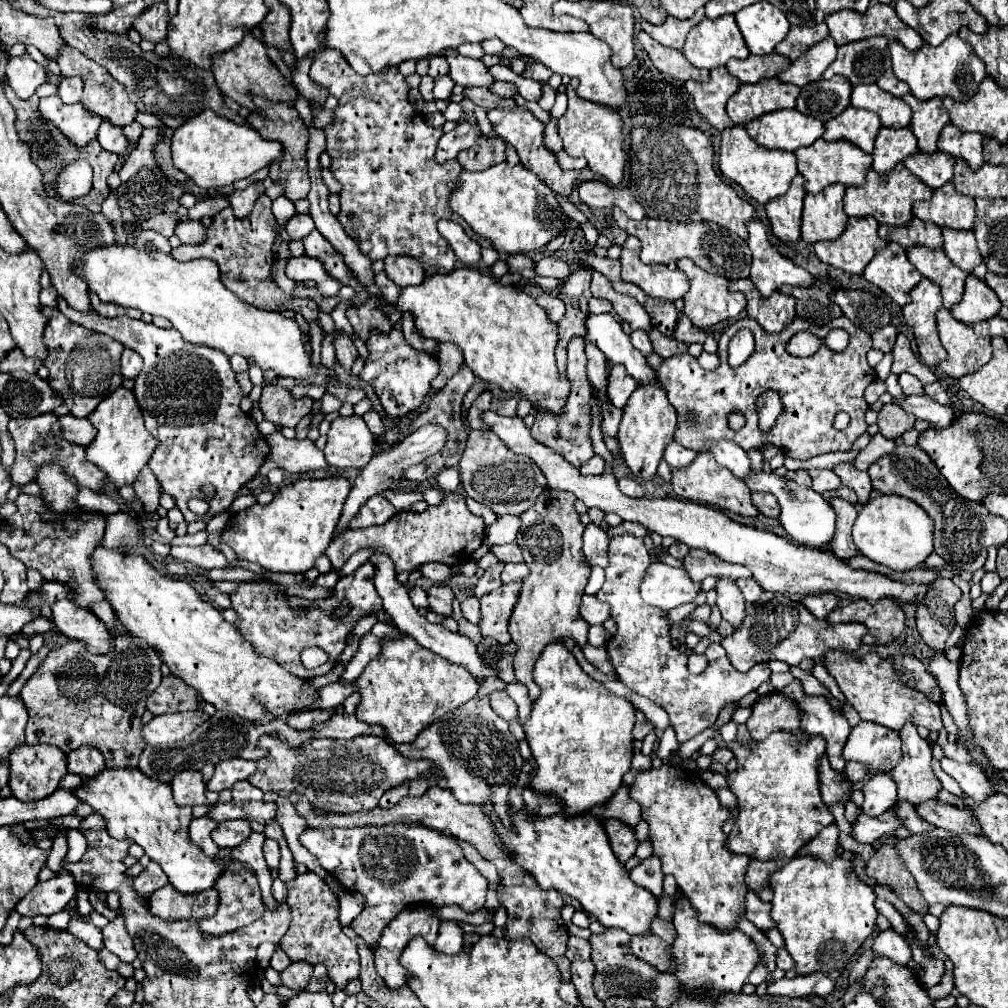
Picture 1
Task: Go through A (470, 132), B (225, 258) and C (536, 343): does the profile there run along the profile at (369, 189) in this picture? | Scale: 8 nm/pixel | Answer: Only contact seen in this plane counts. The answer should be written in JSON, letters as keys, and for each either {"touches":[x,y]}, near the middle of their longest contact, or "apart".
{"A":{"touches":[435,152]},"B":"apart","C":{"touches":[438,273]}}

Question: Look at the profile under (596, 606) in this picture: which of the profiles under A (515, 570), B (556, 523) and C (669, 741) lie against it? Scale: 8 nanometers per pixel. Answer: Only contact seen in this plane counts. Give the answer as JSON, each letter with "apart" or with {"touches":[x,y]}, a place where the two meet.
{"A":"apart","B":{"touches":[579,614]},"C":"apart"}

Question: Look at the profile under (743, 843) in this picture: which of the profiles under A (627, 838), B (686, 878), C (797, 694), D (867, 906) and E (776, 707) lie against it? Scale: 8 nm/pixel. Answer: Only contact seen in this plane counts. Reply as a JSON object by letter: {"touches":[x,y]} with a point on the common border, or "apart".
{"A":"apart","B":{"touches":[736,852]},"C":{"touches":[819,735]},"D":{"touches":[788,861]},"E":{"touches":[776,731]}}

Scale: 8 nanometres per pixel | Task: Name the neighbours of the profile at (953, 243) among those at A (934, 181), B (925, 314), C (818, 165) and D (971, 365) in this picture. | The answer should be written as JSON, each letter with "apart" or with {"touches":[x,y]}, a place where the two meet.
{"A":"apart","B":"apart","C":"apart","D":"apart"}

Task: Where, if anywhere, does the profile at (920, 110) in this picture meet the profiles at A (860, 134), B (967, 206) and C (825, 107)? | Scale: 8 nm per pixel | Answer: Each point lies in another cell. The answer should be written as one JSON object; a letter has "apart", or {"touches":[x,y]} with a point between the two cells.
{"A":"apart","B":"apart","C":"apart"}

